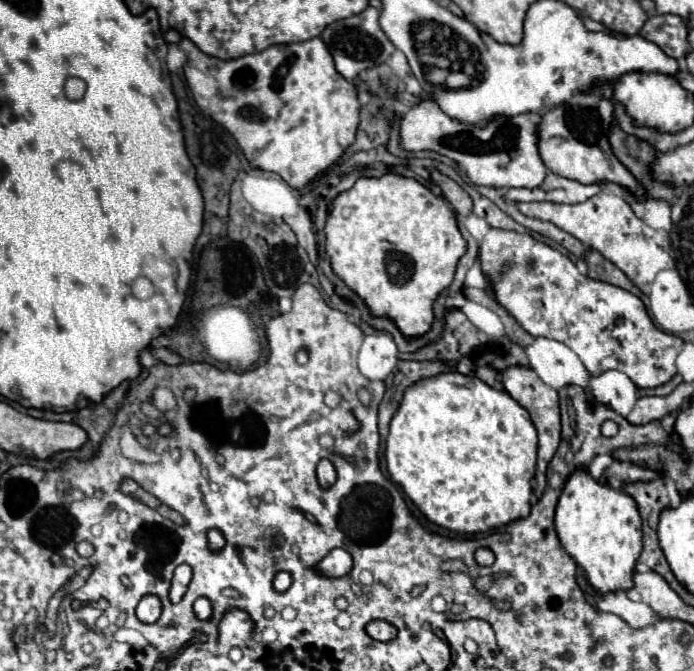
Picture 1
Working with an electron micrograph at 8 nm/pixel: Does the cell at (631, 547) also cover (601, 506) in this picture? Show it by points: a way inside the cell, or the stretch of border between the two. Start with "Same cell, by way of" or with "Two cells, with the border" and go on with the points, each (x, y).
Same cell, by way of (627, 530)

